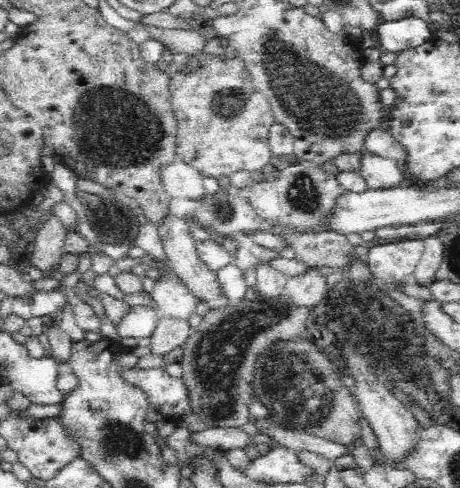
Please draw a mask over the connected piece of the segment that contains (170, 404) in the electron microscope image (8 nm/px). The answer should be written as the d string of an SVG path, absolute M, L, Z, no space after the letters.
M165 368L123 370L125 378L136 383L147 395L151 408L164 417L192 412L186 384L181 376L172 377Z

